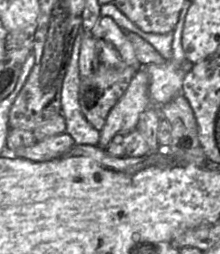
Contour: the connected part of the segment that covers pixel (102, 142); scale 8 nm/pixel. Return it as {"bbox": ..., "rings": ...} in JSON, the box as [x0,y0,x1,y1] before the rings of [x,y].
{"bbox":[99,66,156,150],"rings":[[[141,66],[141,69],[137,71],[135,76],[132,78],[131,83],[123,96],[108,114],[106,123],[100,131],[99,148],[105,150],[115,136],[127,135],[136,130],[140,115],[150,107],[156,108],[149,95],[148,73],[146,72],[145,67]]]}

